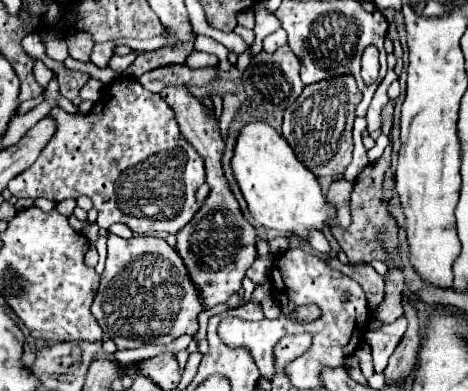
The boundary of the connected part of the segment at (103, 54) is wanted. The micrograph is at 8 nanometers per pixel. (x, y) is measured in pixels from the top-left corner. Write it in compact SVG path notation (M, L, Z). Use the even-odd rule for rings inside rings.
M103 42L103 44L95 44L93 50L91 50L91 62L99 68L105 68L109 58L113 56L113 50L115 50L115 42Z

